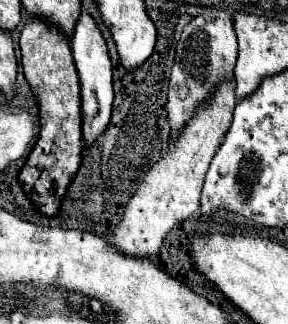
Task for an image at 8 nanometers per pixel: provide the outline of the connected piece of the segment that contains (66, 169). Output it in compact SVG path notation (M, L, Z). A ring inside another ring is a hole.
M30 18L24 26L20 50L24 78L40 108L40 136L20 172L20 186L40 214L56 216L66 190L80 168L84 148L78 72L74 68L68 38L38 18Z

